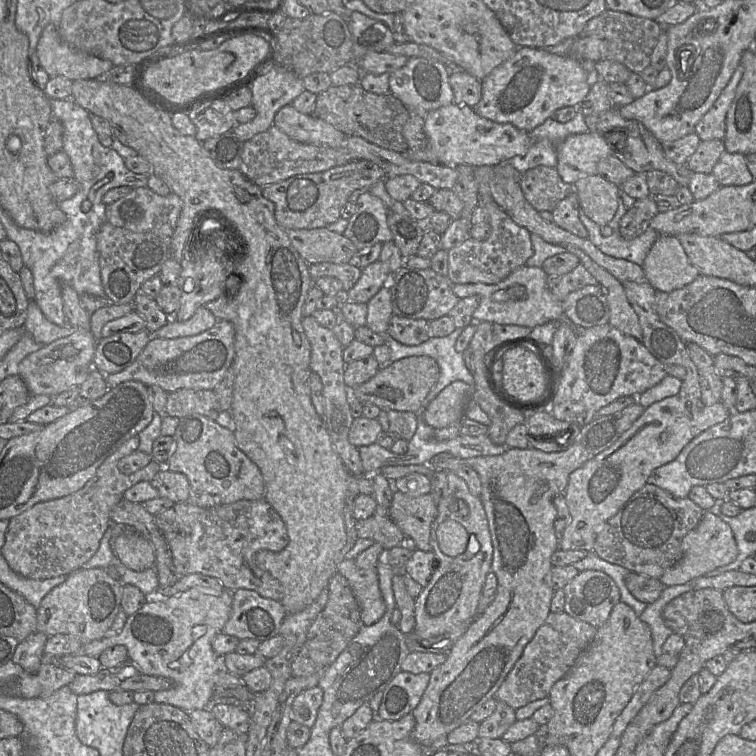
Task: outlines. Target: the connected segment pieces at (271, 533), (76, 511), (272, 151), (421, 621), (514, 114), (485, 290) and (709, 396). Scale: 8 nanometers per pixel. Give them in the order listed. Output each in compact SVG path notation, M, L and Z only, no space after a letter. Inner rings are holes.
M265 498L205 508L189 502L175 503L154 519L181 575L201 573L217 578L226 590L248 589L268 599L282 600L284 592L279 581L255 563L258 551L280 552L289 542L285 523Z
M136 435L124 442L113 454L107 457L97 468L94 476L80 490L58 499L36 503L23 513L9 519L5 542L1 550L9 567L24 578L37 580L68 575L82 568L98 550L100 540L110 525L111 511L123 499L124 492L138 482L150 482L164 468L164 464L151 460L148 465L130 475L120 472L118 461L131 454L138 446L139 438Z
M275 125L244 141L239 171L259 187L264 187L269 184L284 181L293 176L324 172L354 160L368 160L373 162L385 172L387 177L412 175L421 183L429 184L436 190L453 189L457 179L455 167L413 161L402 153L382 148L361 137L346 136L341 147L330 148L300 143L290 138Z
M447 486L446 496L443 497L438 503L437 510L438 515L431 528L430 544L432 546L432 552L435 554L436 559L440 562L440 565L436 570L434 570L428 584L422 589L418 597L415 599L415 627L413 632L422 638L431 638L442 635L451 631L453 628L457 628L462 623L474 619L476 617L478 603L483 592L486 576L492 571L493 544L488 519L480 496L470 494L469 490L460 492L460 494L451 494L451 491L448 491ZM458 501L464 501L468 505L469 509L467 516L461 517L457 512L454 513L450 510L450 506L454 502ZM447 520L457 521L470 535L476 536L481 546L478 553L472 555L469 552L464 552L458 557L449 557L441 551L437 540L437 529L440 524Z
M518 47L516 53L482 80L482 96L473 108L481 117L510 123L531 132L563 107L582 103L591 87L591 75L584 64L569 55L557 55L544 48Z
M524 265L496 284L451 284L451 289L459 299L472 295L479 296L480 303L473 312L472 322L488 321L525 326L532 329L535 326L563 318L562 301L558 300L549 290L547 278L548 275L541 267Z
M693 342L686 343L686 349L697 368L702 404L710 406L719 402L722 391L722 377L718 375L714 367L714 356Z

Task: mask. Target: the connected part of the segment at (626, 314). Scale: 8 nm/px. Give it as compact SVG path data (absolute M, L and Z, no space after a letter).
M572 245L559 246L576 255L580 264L596 279L597 283L605 287L610 313L608 324L626 335L641 340L642 329L639 319L626 297L623 284L607 270L596 264L582 250Z

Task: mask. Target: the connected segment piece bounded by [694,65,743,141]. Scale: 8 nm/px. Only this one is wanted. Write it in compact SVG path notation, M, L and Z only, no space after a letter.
M739 65L713 106L696 125L694 132L701 141L724 139L727 112L735 97L742 75L743 70Z

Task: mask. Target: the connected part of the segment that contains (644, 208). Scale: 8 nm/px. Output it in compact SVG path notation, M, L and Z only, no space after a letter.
M652 196L636 200L620 219L620 235L626 240L636 238L649 227L651 219L657 213L657 204Z

